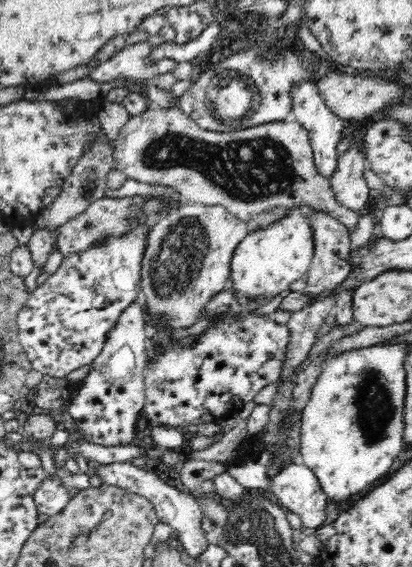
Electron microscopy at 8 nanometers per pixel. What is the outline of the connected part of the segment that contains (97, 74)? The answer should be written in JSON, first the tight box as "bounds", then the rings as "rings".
{"bounds":[88,39,174,82],"rings":[[[148,39],[130,44],[117,51],[108,61],[100,62],[88,76],[96,81],[134,79],[148,82],[156,75],[171,72],[174,62],[151,61],[149,55],[153,47]]]}

